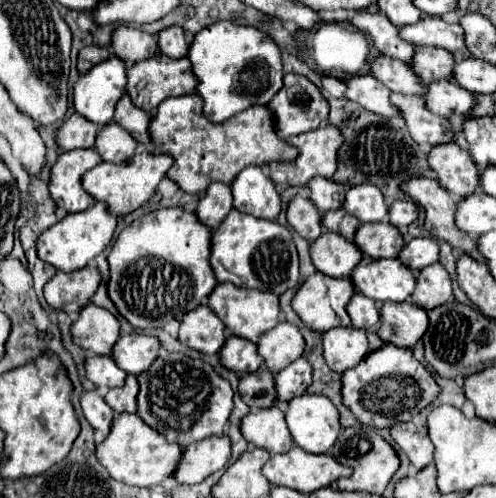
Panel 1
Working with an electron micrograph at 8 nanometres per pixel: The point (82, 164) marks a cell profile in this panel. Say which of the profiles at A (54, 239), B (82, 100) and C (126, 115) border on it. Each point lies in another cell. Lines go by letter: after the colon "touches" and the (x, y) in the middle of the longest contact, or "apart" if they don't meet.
A: touches (83, 209)
B: apart
C: apart

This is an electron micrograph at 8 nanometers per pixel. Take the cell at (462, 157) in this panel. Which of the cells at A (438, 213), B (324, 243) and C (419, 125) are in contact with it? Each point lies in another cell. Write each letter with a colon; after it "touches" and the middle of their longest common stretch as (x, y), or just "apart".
A: touches (445, 189)
B: apart
C: touches (440, 143)

